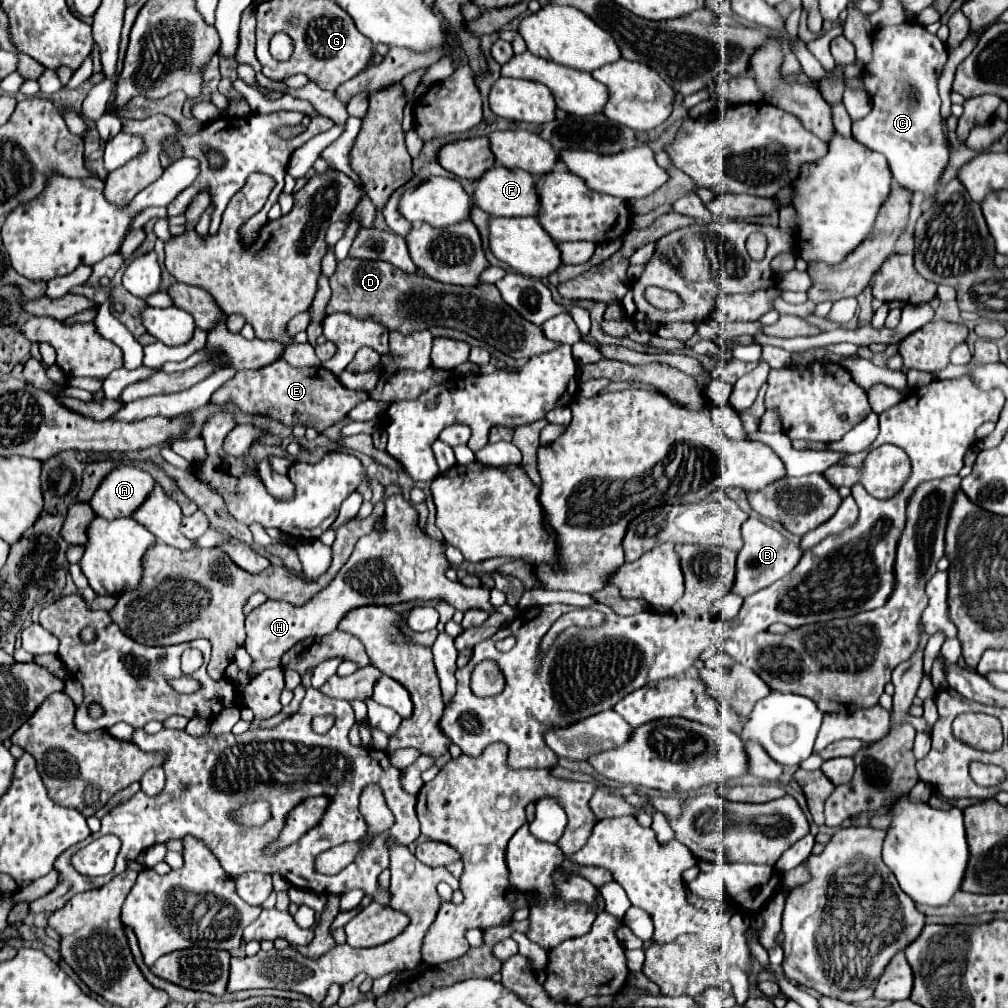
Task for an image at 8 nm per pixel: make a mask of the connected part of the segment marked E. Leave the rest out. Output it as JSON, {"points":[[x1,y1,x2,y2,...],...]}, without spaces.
{"points":[[283,358,259,370,241,370,233,380,221,386,211,402,225,404,235,402,243,412,269,414,281,420,287,426,305,424,313,426,317,432,323,432,327,426,339,422,355,408,359,402,367,400,367,392,355,392,345,388,337,376,325,368,293,368]]}

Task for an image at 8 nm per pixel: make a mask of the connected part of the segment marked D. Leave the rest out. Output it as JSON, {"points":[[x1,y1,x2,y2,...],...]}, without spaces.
{"points":[[359,258,337,262,337,270,329,278,329,284,333,294,325,308,325,317,333,312,349,312,357,318,371,316,387,326,387,330,397,330,401,334,411,334,431,326,449,326,485,340,511,358,527,360,561,346,553,340,549,342,539,326,527,322,507,306,495,286,451,286,427,276,405,274,389,262]]}

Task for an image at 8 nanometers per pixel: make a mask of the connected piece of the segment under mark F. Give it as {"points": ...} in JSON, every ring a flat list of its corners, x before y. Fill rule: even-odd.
{"points":[[501,166,489,168,477,182,475,182,475,206,485,210,491,216,535,216,537,214,537,192,535,192,535,178,525,170,509,170]]}

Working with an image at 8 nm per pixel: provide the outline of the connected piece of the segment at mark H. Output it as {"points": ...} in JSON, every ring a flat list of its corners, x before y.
{"points":[[391,496,385,506,387,532,371,532,367,536,361,536,347,564,337,572,329,586,313,596,313,600,307,600,301,606,293,606,283,600,267,600,247,616,245,650,251,656,253,664,247,672,239,670,237,678,233,678,239,694,245,690,245,684,249,684,253,676,257,676,257,672,281,666,283,654,297,642,305,638,321,638,333,632,339,620,357,606,393,606,407,600,445,600,461,612,469,608,481,608,487,612,495,610,489,604,489,590,469,588,445,576,445,572,449,570,445,544,435,542,425,532,421,532,421,528,417,528,417,510,411,502,405,502,403,496]]}

